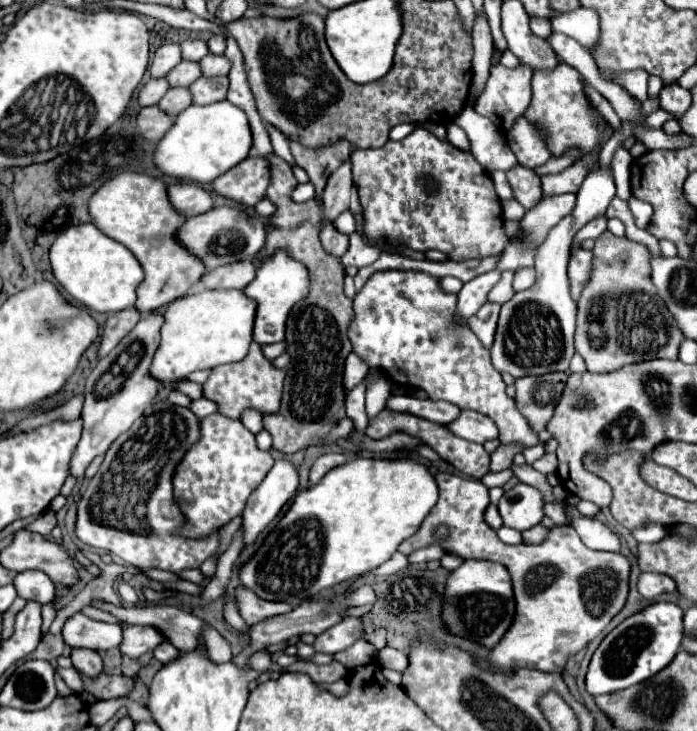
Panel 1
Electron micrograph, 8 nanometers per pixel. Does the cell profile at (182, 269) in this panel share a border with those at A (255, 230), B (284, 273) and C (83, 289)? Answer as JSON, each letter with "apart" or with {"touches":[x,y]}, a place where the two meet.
{"A":{"touches":[188,249]},"B":"apart","C":{"touches":[128,250]}}

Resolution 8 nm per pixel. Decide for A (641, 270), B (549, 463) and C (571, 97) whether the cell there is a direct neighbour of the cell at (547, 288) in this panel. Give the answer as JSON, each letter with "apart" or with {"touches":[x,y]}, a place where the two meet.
{"A":{"touches":[575,327]},"B":"apart","C":{"touches":[605,142]}}

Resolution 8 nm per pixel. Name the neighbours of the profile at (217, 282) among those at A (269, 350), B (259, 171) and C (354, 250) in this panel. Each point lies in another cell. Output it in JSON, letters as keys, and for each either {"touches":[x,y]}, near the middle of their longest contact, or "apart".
{"A":"apart","B":"apart","C":"apart"}

